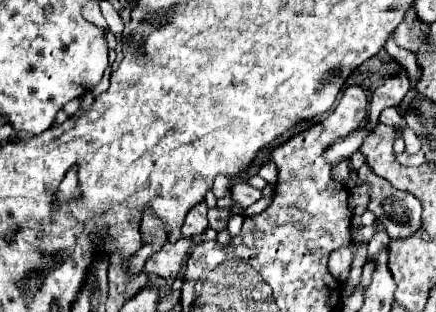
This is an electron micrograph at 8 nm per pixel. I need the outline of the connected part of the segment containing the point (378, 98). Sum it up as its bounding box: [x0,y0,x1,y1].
[367,70,409,130]

